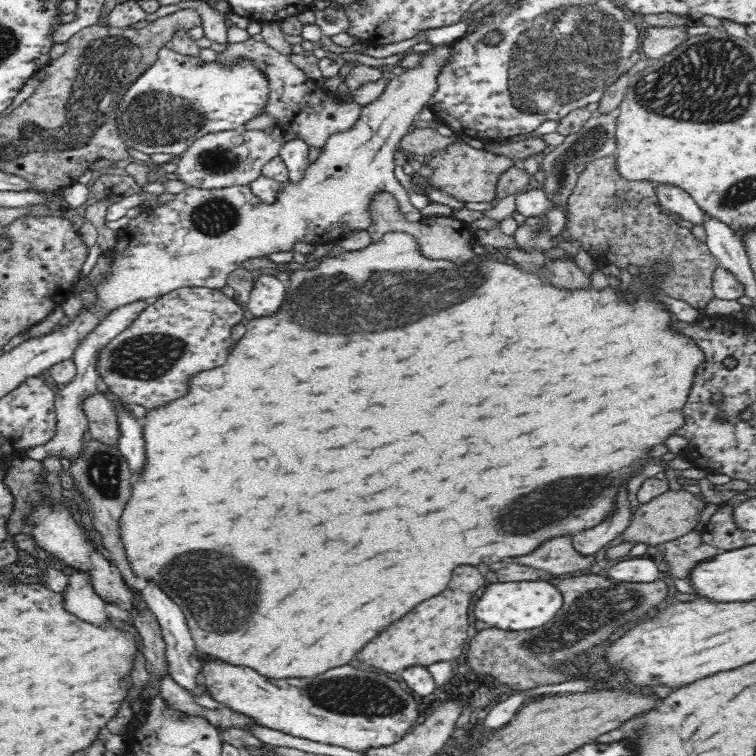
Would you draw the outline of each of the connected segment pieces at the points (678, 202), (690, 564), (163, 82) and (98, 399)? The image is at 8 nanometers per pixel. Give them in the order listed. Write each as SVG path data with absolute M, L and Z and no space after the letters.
M658 184L655 185L654 191L659 204L675 218L692 222L696 226L704 225L704 211L685 190L671 184Z
M690 531L683 537L662 543L664 560L667 566L666 577L688 578L690 571L702 561L716 556L720 551L706 544L701 532Z
M170 45L160 48L156 62L132 82L117 105L117 129L119 136L130 148L144 154L181 155L205 134L224 132L224 130L242 129L249 120L264 112L269 99L269 82L263 72L247 58L238 58L232 64L218 64L213 61L203 63L199 56L184 56Z
M97 392L83 400L82 408L91 436L107 446L118 448L120 429L112 397Z

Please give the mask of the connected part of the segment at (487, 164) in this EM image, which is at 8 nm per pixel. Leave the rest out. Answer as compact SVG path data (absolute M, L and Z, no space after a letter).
M454 142L446 146L444 150L436 151L432 156L423 160L428 164L433 174L428 177L428 181L438 187L438 189L450 194L460 202L490 202L497 193L497 180L499 176L508 168L518 165L508 156L494 154L490 151L476 149L468 143Z

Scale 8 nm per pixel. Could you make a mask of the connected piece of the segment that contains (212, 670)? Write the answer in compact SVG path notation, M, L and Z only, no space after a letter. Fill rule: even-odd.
M198 654L195 658L200 662L199 676L211 698L234 712L249 716L253 722L257 720L261 726L296 738L308 738L364 754L368 748L400 742L421 716L419 699L376 668L370 668L370 680L366 670L352 668L351 663L314 678L282 680L262 676L252 668L234 666L220 659L202 659Z

